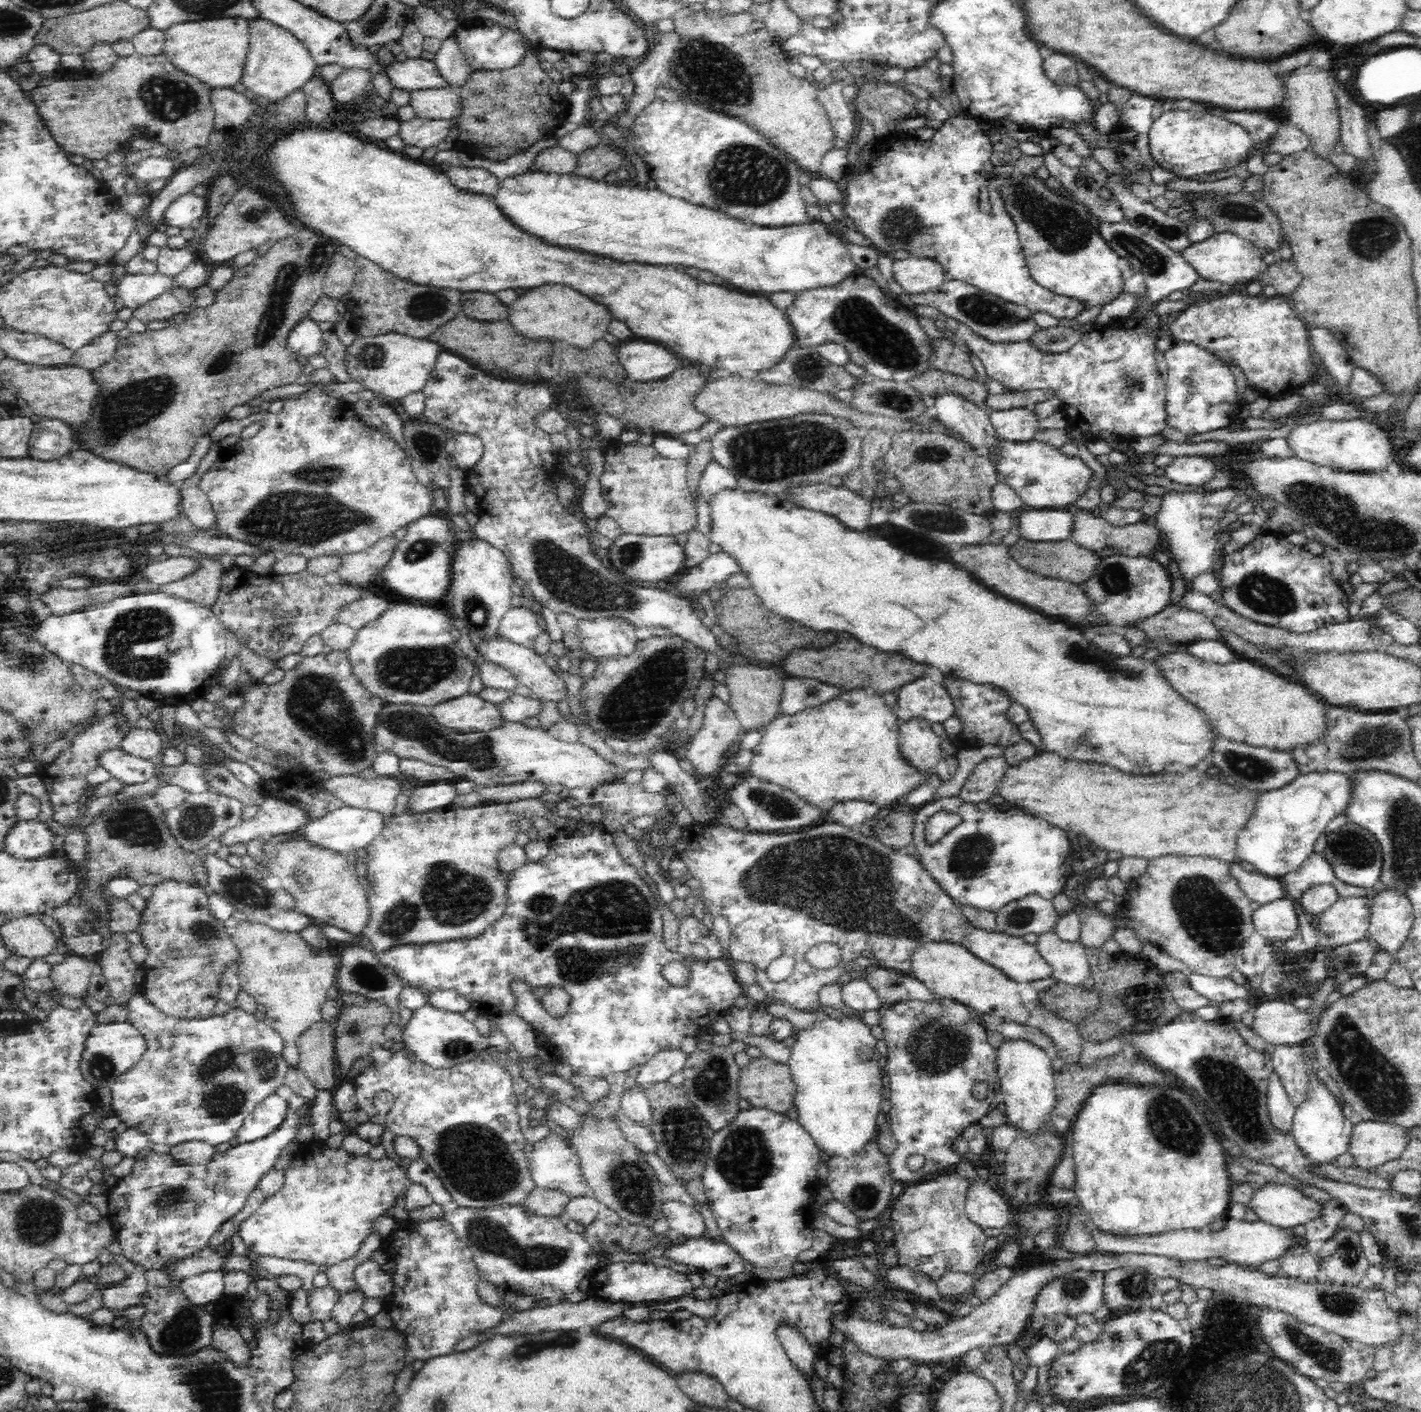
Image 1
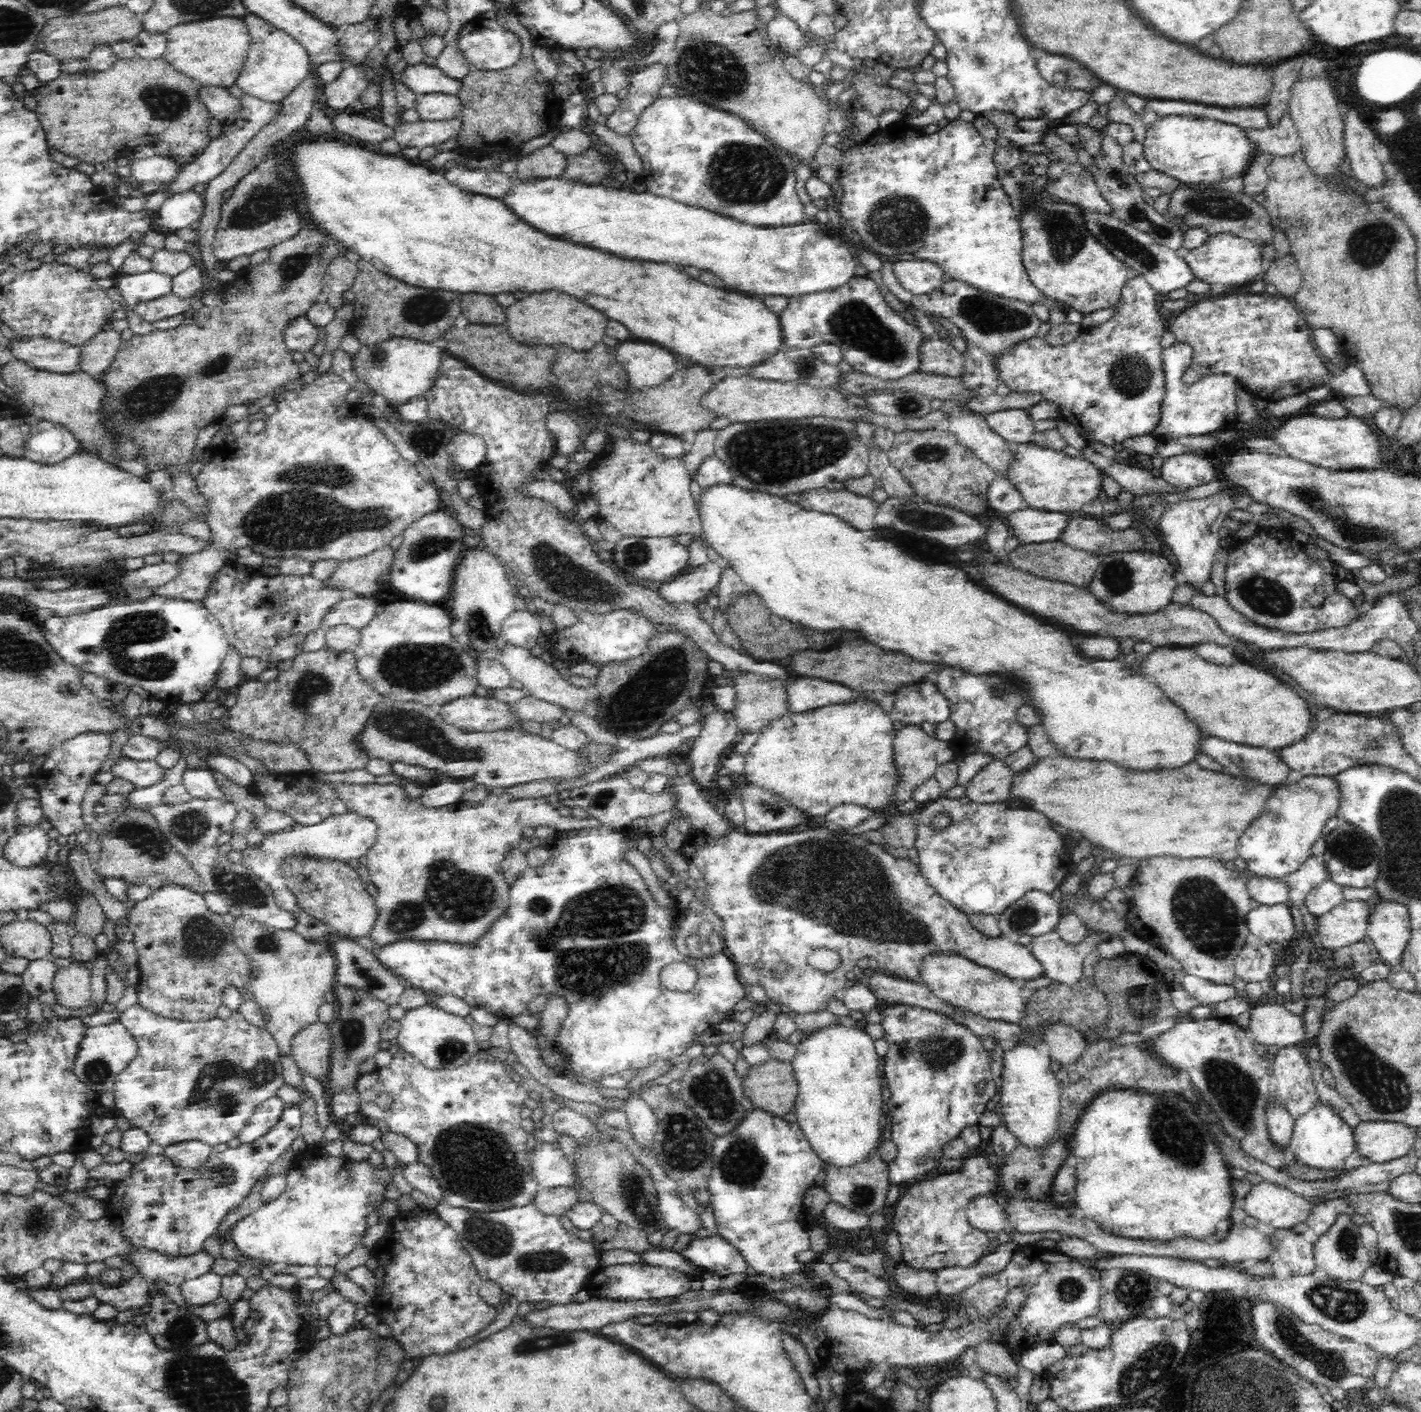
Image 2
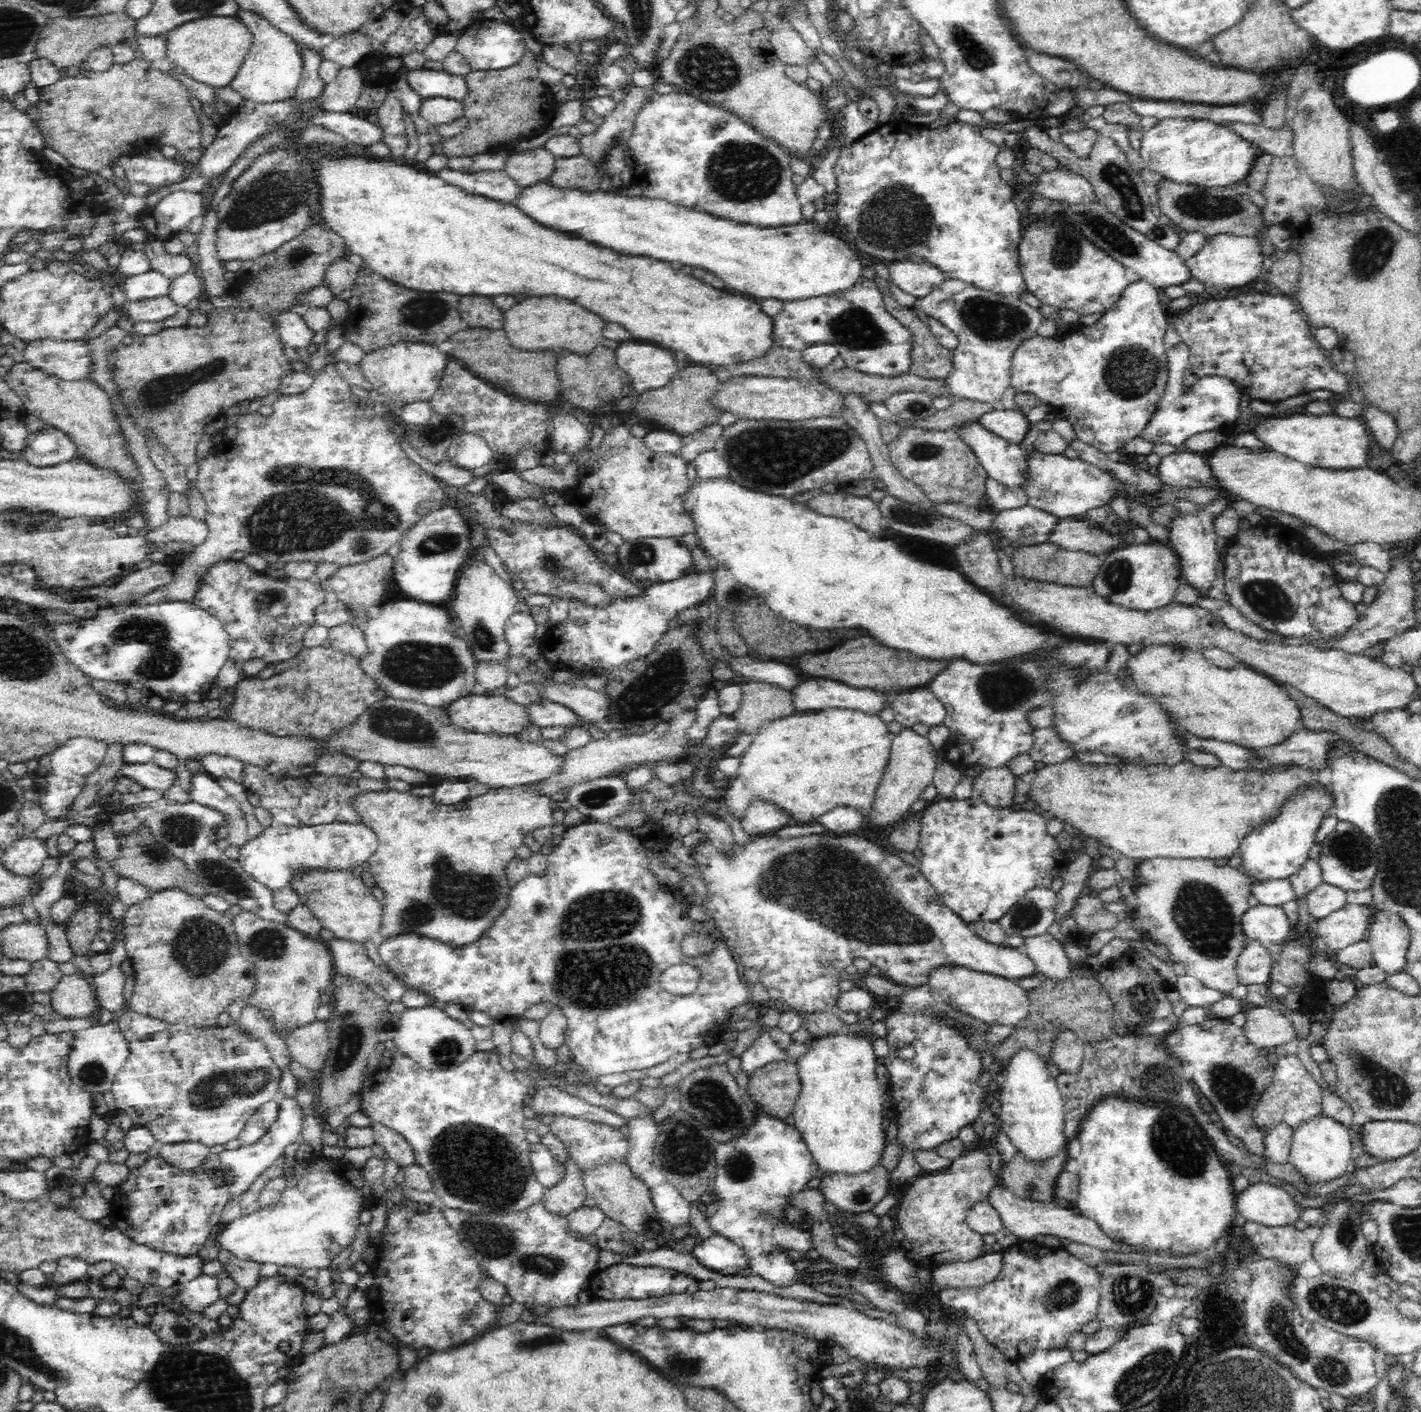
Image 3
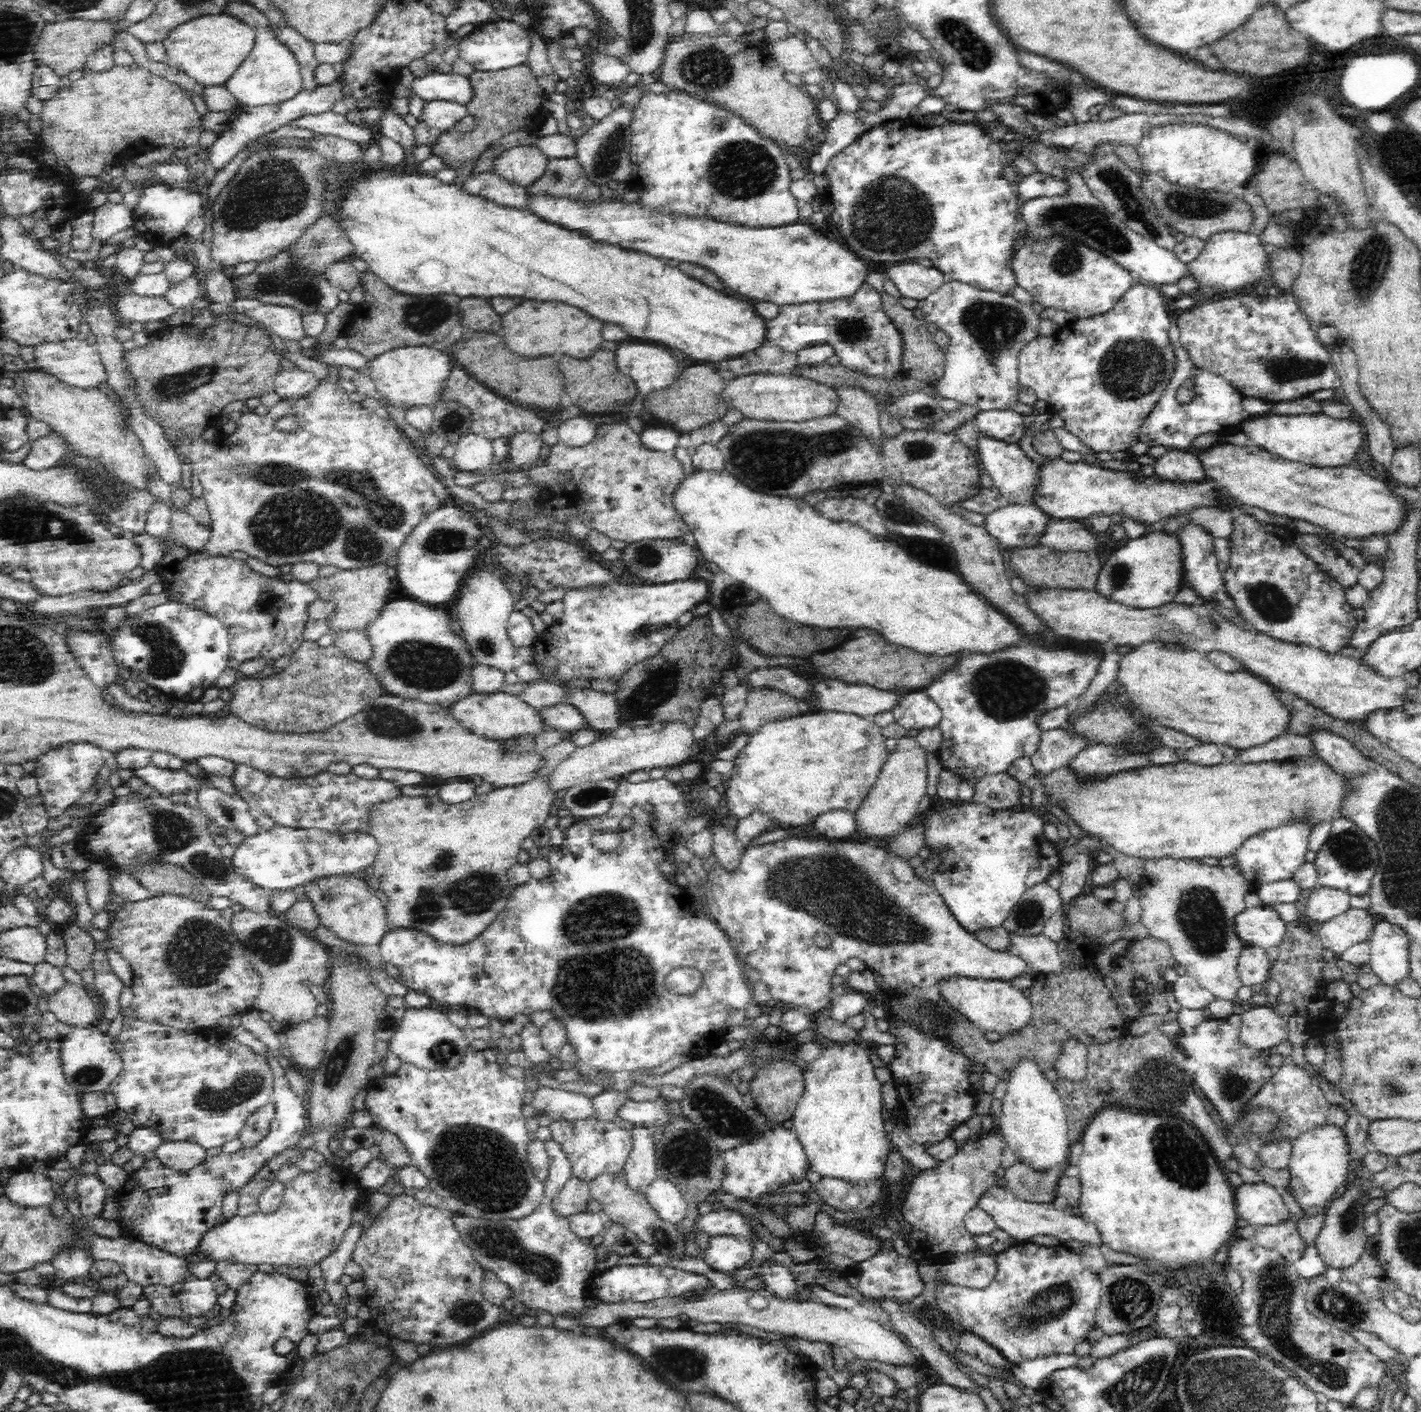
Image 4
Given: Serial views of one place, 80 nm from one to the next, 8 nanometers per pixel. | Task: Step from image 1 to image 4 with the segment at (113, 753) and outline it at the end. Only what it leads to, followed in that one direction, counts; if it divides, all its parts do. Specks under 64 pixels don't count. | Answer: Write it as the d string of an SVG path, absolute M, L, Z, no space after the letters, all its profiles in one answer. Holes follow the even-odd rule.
M152 764L145 767L134 767L132 774L144 784L153 788L157 794L172 795L173 793L196 790L199 777L192 776L184 770L168 770Z

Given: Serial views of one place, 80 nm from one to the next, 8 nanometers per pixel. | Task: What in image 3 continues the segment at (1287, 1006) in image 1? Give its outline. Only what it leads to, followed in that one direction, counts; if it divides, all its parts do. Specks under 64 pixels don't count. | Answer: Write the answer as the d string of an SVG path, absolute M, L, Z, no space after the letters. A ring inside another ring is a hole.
M1271 1002L1263 1006L1256 1005L1245 1013L1243 1028L1246 1037L1260 1049L1267 1050L1298 1038L1294 1022Z

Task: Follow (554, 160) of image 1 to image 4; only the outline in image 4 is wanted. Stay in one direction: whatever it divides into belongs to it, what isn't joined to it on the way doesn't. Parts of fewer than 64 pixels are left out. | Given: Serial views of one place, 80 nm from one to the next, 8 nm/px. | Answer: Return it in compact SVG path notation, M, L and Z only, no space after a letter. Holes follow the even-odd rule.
M515 146L493 161L492 171L526 188L544 176L550 160L536 146Z

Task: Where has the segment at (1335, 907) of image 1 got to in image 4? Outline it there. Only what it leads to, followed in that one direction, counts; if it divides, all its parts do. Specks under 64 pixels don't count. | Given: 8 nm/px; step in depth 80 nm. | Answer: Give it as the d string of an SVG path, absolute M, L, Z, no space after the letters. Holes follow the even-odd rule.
M1350 908L1319 923L1319 939L1327 955L1336 959L1350 946L1368 940L1376 919L1369 910Z

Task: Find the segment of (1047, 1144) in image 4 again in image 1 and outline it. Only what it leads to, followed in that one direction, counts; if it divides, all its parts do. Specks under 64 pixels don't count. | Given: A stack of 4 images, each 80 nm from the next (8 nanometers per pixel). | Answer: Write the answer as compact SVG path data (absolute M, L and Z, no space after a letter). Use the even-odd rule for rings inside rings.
M1006 1037L1002 1044L997 1047L995 1063L998 1072L999 1091L1003 1095L1004 1104L1006 1105L1006 1124L1014 1126L1018 1129L1026 1129L1030 1133L1035 1133L1039 1128L1050 1127L1050 1110L1054 1108L1055 1101L1055 1070L1050 1065L1051 1058L1047 1053L1038 1048L1037 1044L1030 1040L1022 1039L1022 1037Z

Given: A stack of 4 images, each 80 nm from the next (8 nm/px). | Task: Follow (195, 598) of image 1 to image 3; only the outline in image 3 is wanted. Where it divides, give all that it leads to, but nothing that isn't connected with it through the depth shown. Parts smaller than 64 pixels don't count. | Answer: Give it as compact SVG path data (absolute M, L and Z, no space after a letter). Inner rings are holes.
M326 365L320 373L315 375L313 384L300 392L300 394L278 394L278 398L273 403L274 411L270 416L260 416L257 413L241 415L234 424L238 430L234 440L229 441L224 436L225 433L221 433L222 440L220 443L222 444L215 446L212 452L203 460L197 460L198 480L194 483L194 486L202 494L207 504L207 513L204 520L209 528L207 539L202 544L195 546L190 554L184 555L182 560L173 567L175 571L174 576L166 586L154 589L144 596L136 597L133 599L133 602L140 604L155 603L156 601L192 602L194 596L198 594L198 590L200 590L208 570L214 568L216 564L230 559L231 554L237 550L251 553L257 552L269 563L308 561L311 563L333 562L338 566L344 566L364 562L369 558L374 558L374 556L386 552L394 546L394 544L401 540L403 534L423 516L426 516L434 509L444 507L446 492L442 489L440 481L424 471L420 465L412 461L400 448L399 442L396 440L396 432L400 430L400 426L394 420L386 421L379 416L368 413L368 411L361 411L358 408L358 404L350 401L352 396L350 386L346 380L342 379L334 365Z

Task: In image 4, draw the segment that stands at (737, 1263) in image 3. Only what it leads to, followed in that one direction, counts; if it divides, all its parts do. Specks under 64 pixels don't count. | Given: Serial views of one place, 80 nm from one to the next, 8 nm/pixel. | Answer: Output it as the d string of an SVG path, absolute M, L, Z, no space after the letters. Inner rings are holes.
M726 1235L711 1236L708 1246L699 1253L708 1266L726 1274L732 1274L748 1264L752 1255L752 1244Z

